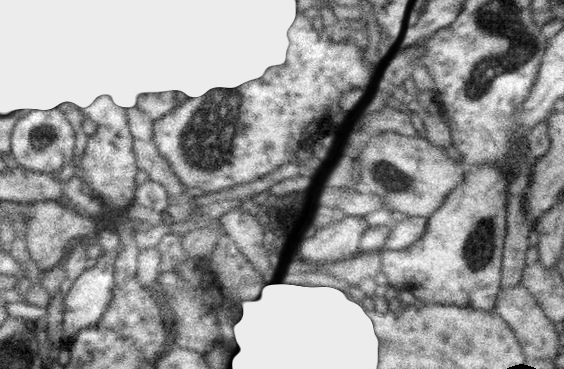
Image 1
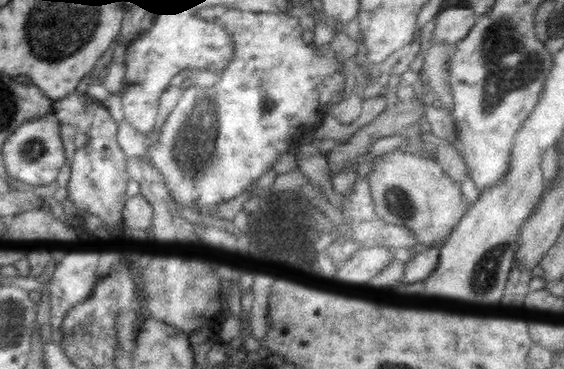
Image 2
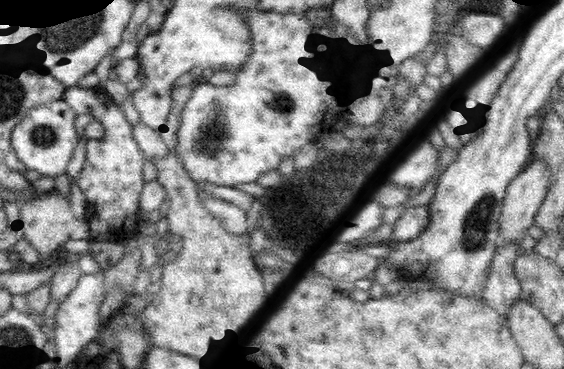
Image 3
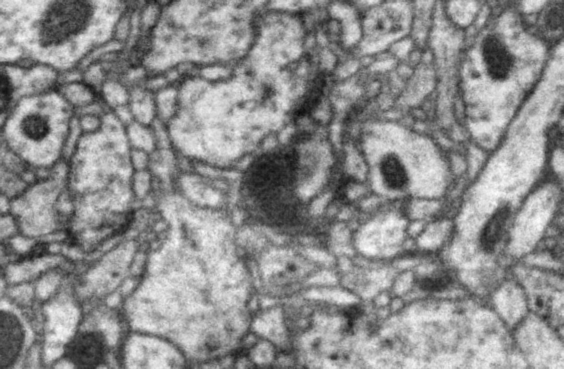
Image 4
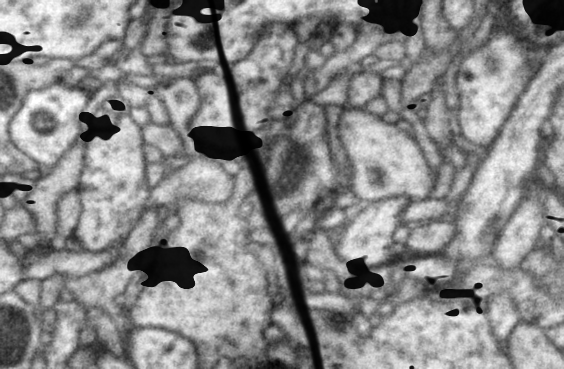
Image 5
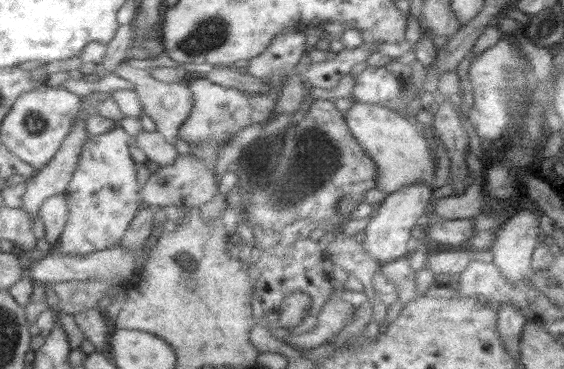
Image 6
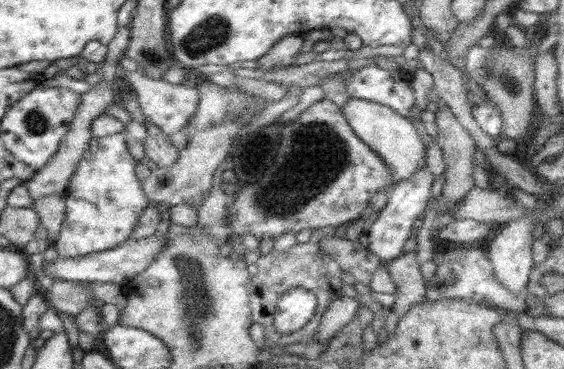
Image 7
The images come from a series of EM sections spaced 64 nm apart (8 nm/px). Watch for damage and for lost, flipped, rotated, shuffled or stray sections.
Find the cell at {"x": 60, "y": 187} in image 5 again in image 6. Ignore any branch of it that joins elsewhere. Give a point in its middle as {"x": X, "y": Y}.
{"x": 53, "y": 180}

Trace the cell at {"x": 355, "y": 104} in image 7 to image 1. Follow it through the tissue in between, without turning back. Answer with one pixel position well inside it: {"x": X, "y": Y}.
{"x": 411, "y": 174}

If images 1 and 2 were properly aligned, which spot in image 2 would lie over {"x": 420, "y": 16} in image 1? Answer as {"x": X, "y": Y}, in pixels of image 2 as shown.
{"x": 429, "y": 30}

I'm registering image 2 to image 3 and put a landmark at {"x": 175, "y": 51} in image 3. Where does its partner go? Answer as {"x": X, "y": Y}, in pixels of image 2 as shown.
{"x": 166, "y": 56}

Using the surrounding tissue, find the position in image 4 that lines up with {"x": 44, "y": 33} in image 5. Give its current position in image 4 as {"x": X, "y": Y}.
{"x": 31, "y": 37}

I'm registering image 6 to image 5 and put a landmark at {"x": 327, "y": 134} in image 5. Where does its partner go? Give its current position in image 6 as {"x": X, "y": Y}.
{"x": 340, "y": 130}

